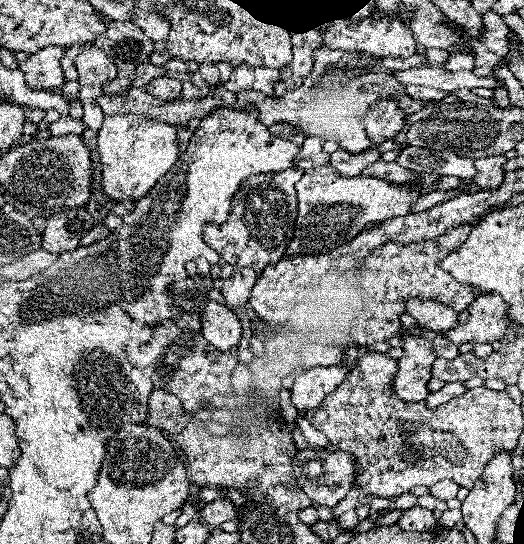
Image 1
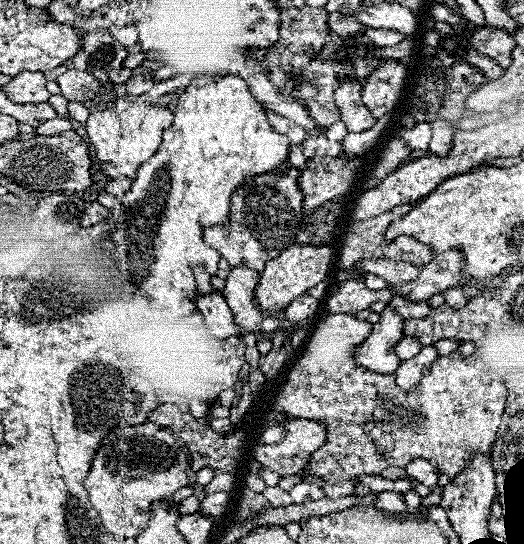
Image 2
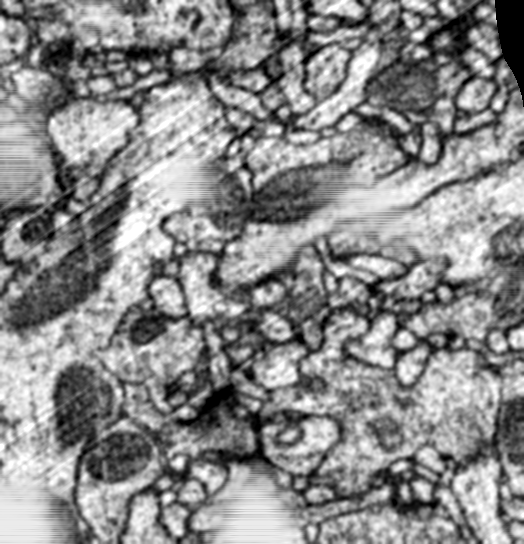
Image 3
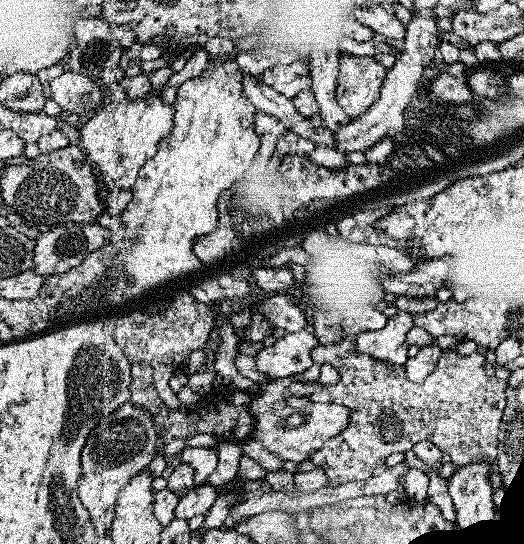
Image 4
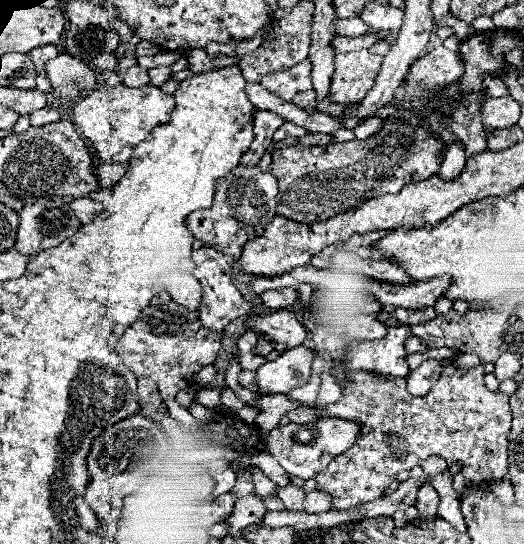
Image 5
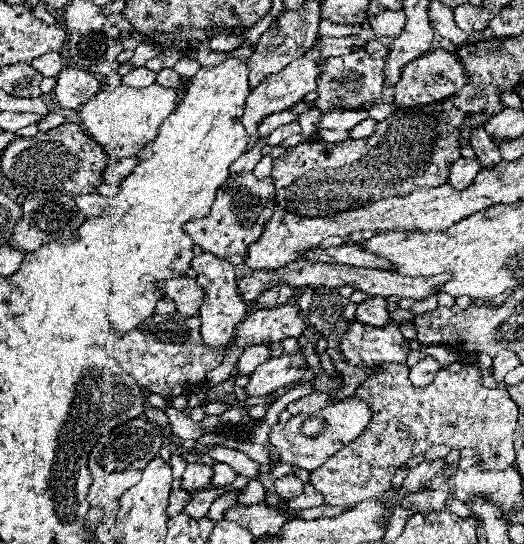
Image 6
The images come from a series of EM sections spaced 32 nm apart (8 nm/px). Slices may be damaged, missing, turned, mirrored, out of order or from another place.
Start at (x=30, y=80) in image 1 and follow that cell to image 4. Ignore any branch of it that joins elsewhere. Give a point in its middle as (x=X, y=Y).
(x=23, y=92)

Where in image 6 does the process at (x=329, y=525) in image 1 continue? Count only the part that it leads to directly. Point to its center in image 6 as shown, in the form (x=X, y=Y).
(x=290, y=487)

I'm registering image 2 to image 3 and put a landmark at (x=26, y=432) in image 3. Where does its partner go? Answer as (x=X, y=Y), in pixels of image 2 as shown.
(x=38, y=420)

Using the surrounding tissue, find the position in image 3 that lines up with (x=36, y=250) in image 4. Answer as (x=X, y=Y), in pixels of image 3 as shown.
(x=1, y=238)

